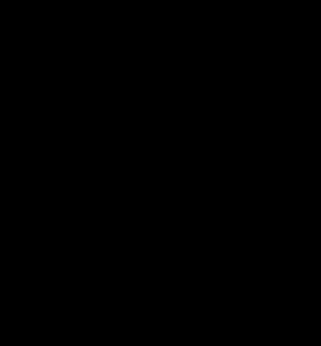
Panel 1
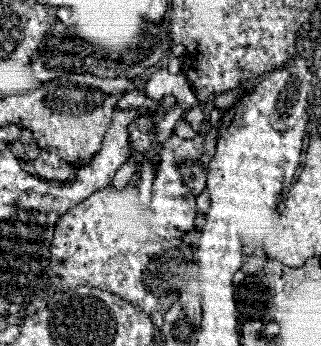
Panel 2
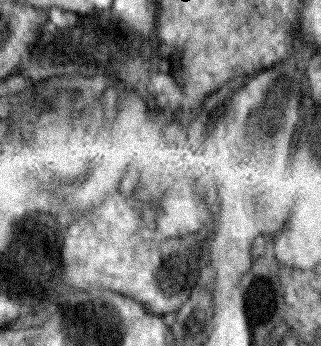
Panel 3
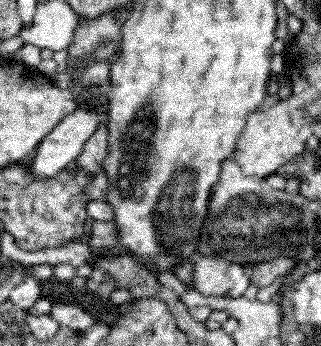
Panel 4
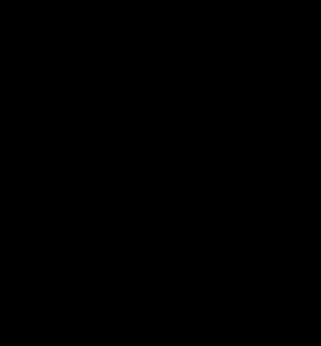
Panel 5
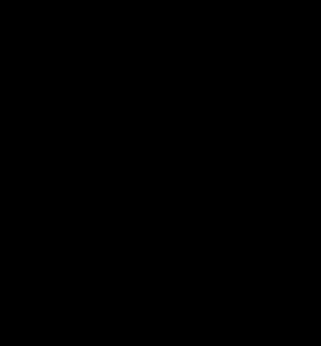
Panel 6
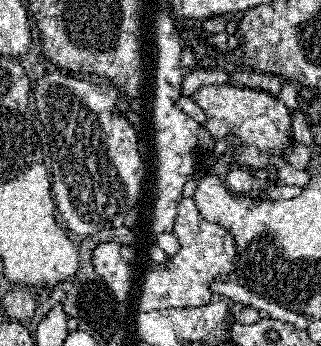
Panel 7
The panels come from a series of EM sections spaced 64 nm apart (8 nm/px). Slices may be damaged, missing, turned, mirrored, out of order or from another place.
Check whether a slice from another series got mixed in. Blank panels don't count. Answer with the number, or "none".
4

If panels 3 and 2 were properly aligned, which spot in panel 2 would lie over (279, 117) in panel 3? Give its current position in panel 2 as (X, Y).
(289, 117)

